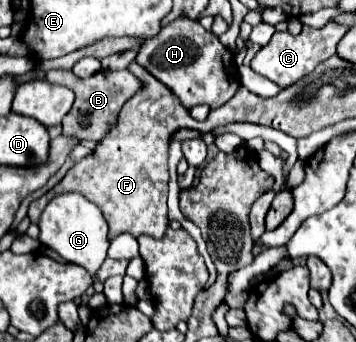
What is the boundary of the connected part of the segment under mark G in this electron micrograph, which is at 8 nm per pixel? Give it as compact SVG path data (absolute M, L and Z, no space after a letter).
M62 193L54 197L42 211L38 227L40 227L40 241L52 251L56 251L62 259L82 265L92 275L104 263L108 247L110 247L108 223L102 211L94 203L90 203L86 197L78 193Z

